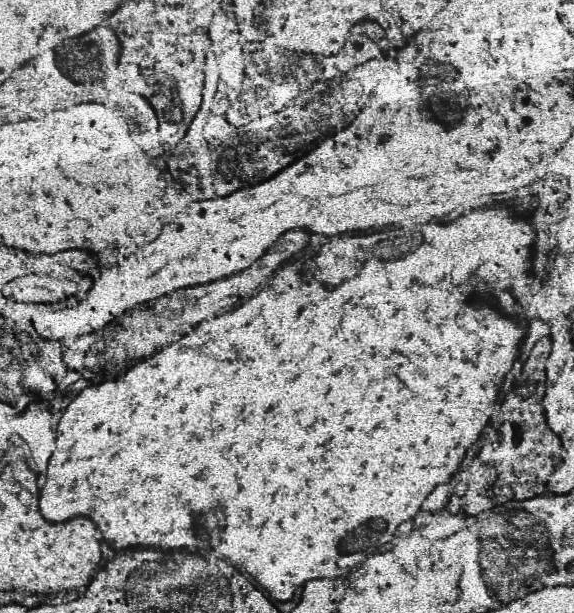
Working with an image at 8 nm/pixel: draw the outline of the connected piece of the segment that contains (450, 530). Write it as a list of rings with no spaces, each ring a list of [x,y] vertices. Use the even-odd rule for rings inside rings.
[[[435,515],[423,529],[421,535],[427,541],[439,541],[455,535],[463,529],[463,521],[457,515]]]

